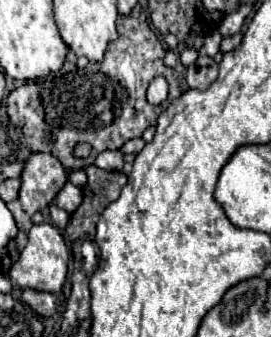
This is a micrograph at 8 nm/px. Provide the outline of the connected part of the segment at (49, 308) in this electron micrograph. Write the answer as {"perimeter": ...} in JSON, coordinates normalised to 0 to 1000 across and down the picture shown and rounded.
{"perimeter":[[[81,861],[74,878],[133,932],[177,944],[207,926],[207,878],[185,866],[140,866],[140,861]]]}

